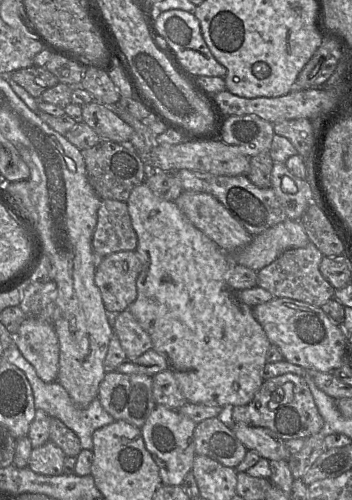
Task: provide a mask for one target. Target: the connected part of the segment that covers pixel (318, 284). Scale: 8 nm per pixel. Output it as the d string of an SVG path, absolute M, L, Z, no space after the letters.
M312 242L302 248L288 249L271 264L258 271L258 286L269 291L274 297L291 298L321 307L334 298L336 290L320 272L323 256Z

